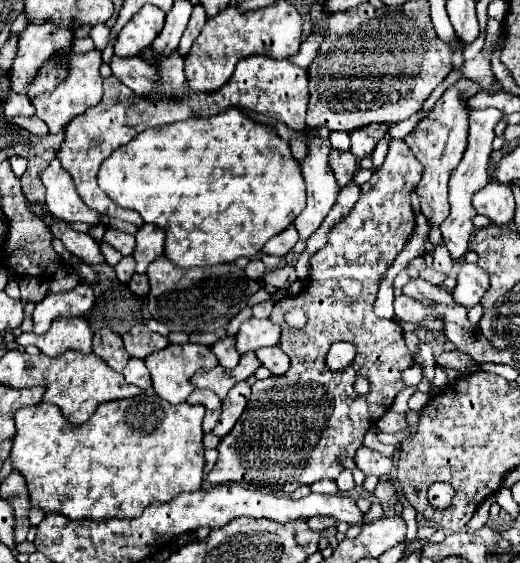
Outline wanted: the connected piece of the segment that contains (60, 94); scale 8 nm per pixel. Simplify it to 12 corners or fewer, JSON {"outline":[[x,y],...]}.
{"outline":[[55,52],[63,84],[31,100],[59,132],[103,96],[101,52]]}

